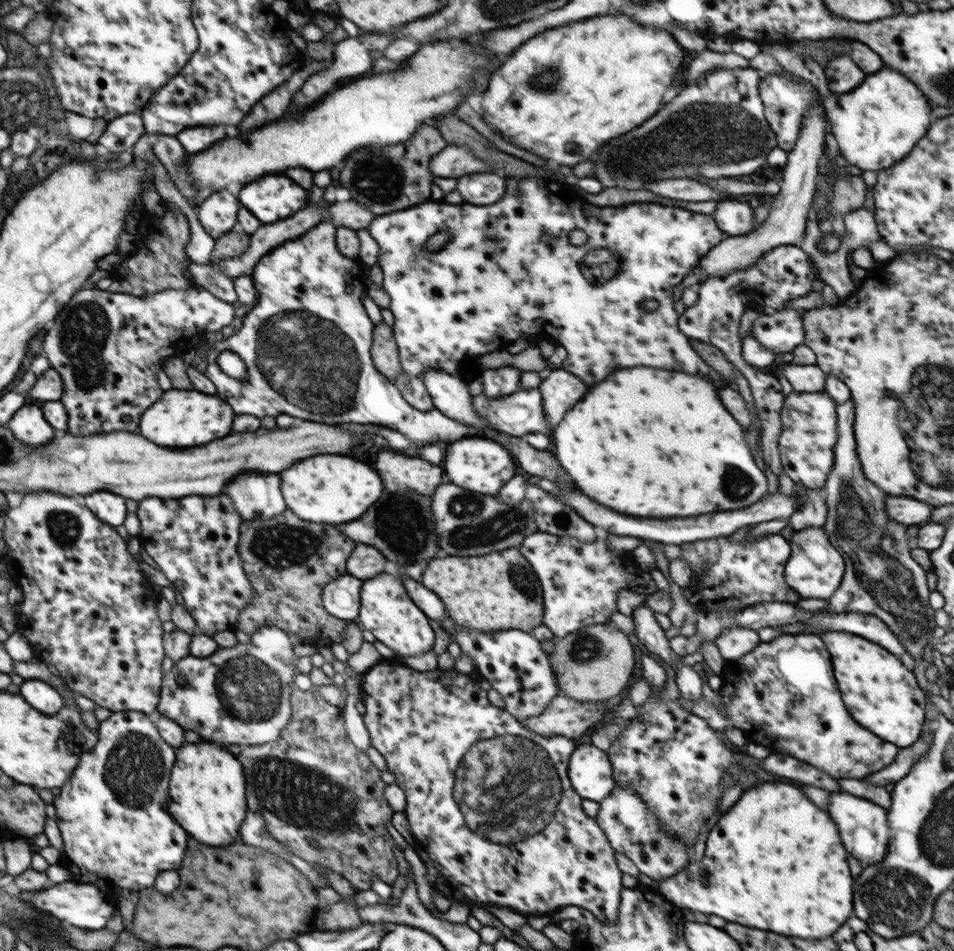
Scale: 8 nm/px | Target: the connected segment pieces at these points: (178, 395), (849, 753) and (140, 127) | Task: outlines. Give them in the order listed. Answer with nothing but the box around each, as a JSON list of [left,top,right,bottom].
[[138,390,234,448],[678,634,900,779],[97,114,146,154]]

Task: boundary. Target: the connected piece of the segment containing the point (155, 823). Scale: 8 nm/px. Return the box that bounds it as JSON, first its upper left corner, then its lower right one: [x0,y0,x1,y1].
[53,712,189,899]

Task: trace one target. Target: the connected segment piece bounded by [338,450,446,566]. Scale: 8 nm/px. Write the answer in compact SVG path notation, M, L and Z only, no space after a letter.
M386 450L378 454L378 472L386 486L382 498L378 499L376 512L364 512L358 520L338 524L338 530L359 543L377 548L386 560L404 566L430 560L440 552L438 538L430 538L435 533L432 526L432 494L442 480L446 480L442 466L422 458L404 458L402 452Z

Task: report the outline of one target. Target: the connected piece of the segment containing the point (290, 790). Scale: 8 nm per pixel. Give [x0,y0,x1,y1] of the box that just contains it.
[238,688,398,891]

